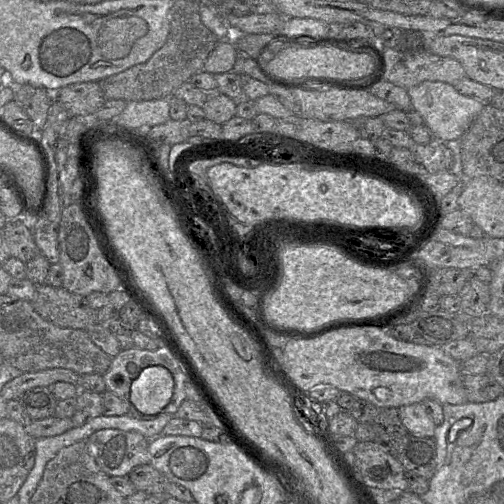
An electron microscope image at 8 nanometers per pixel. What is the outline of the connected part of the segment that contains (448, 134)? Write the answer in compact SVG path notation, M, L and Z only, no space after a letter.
M424 81L408 89L408 94L412 109L423 118L434 138L442 142L461 138L484 107L479 100L462 95L452 84L442 81Z

